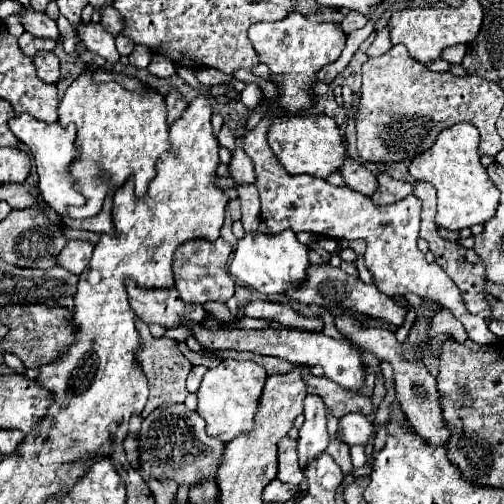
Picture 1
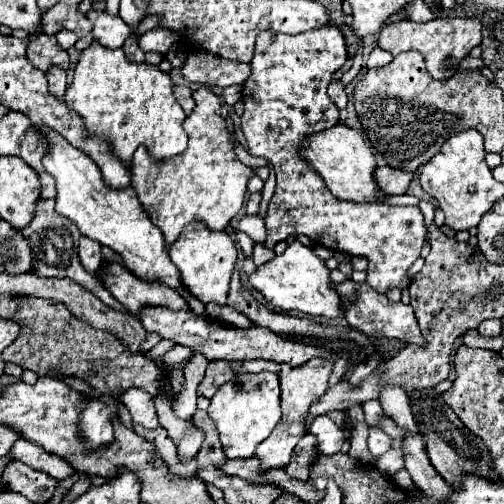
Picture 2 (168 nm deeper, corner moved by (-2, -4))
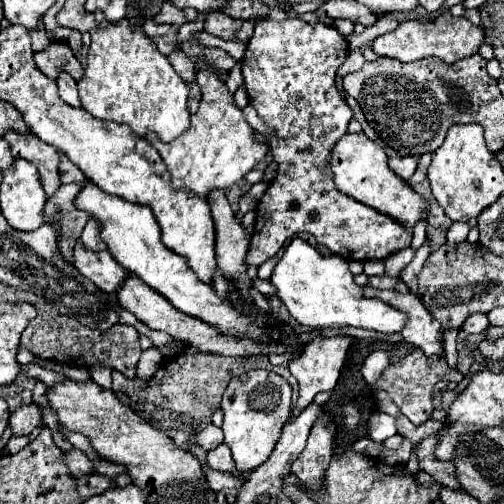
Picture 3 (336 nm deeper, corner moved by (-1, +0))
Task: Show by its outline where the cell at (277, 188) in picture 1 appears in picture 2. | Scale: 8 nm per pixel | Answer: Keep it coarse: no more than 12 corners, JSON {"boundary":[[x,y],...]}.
{"boundary":[[336,25],[260,31],[242,87],[274,247],[306,235],[408,289],[420,209],[336,199],[298,155],[338,123]]}

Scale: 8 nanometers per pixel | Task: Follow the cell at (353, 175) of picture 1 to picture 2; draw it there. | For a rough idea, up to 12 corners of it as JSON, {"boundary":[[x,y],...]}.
{"boundary":[[376,167],[374,181],[386,195],[406,193],[412,173]]}

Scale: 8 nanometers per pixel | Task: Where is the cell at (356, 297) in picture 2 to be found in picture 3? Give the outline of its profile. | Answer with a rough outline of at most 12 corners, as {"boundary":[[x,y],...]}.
{"boundary":[[393,289],[367,297],[409,315],[401,331],[405,341],[425,355],[445,359],[441,323],[423,307],[417,295]]}

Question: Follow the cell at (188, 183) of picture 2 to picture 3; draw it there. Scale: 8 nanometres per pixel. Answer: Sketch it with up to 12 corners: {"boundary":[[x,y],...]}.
{"boundary":[[197,71],[203,99],[171,143],[147,135],[173,187],[207,197],[269,147],[225,81]]}

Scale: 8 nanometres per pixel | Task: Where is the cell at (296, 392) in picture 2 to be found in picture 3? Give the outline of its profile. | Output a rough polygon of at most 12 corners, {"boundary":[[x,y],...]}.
{"boundary":[[315,337],[289,363],[293,413],[337,385],[353,337]]}

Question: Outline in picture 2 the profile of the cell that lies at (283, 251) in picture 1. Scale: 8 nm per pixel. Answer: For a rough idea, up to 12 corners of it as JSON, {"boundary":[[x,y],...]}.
{"boundary":[[294,241],[248,275],[282,311],[340,317],[330,271]]}

